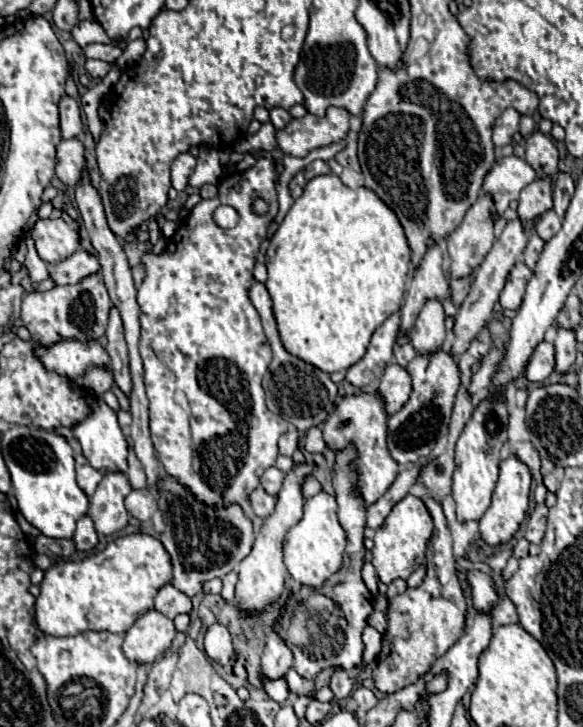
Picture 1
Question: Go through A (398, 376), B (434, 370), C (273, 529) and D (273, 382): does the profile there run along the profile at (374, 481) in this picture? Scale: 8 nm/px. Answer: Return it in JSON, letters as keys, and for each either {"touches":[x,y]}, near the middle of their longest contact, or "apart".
{"A":{"touches":[382,402]},"B":{"touches":[387,444]},"C":"apart","D":{"touches":[328,415]}}

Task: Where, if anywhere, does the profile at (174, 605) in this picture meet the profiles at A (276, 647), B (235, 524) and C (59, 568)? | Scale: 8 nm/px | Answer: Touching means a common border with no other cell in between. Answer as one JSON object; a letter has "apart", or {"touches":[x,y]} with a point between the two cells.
{"A":"apart","B":{"touches":[179,590]},"C":{"touches":[157,592]}}

